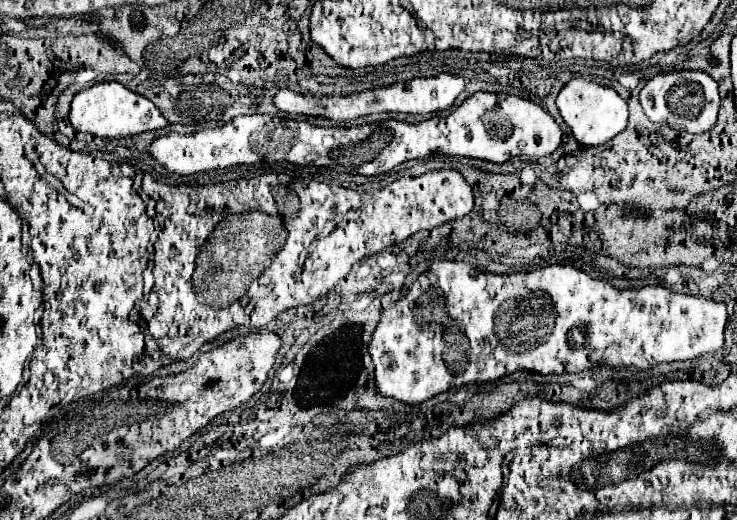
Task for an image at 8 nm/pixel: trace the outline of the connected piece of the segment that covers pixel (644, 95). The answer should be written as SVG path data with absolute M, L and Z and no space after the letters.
M685 69L685 71L665 73L665 75L657 75L649 79L639 93L639 103L645 115L655 123L669 125L673 129L687 131L687 133L705 133L717 121L719 91L711 75Z

